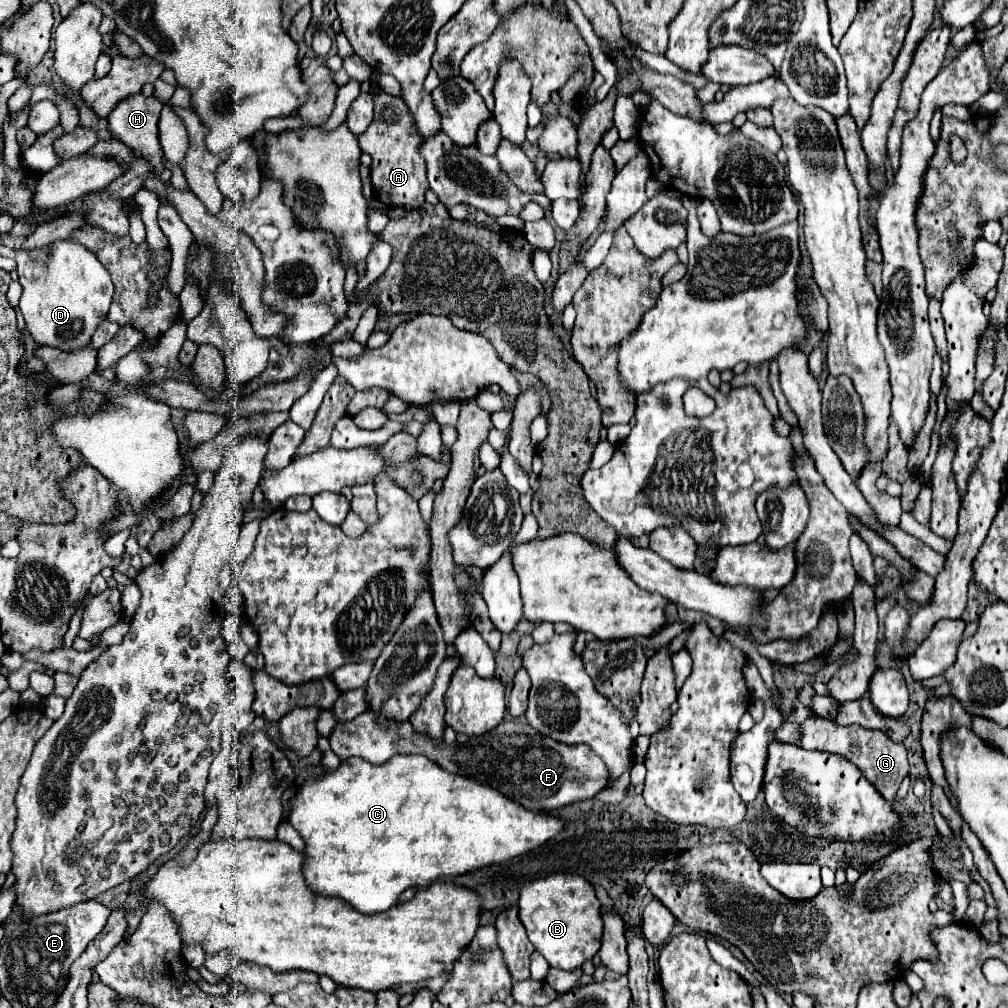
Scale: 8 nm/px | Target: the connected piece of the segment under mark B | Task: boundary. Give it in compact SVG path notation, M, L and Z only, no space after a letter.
M554 873L544 879L526 883L520 891L518 909L530 943L552 967L572 971L576 967L582 967L582 963L586 959L592 959L600 949L600 901L594 893L594 887L580 875Z

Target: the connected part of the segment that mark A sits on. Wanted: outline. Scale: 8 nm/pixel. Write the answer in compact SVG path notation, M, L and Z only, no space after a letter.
M382 87L374 89L374 121L358 137L362 151L372 155L370 171L372 171L374 193L388 207L412 207L412 209L422 207L426 203L424 193L428 189L426 163L418 153L422 135L418 135L416 131L412 133L412 119L408 119L408 115L404 115L404 117L400 115L400 119L396 119L396 123L386 123L382 119L384 105L396 107L396 111L404 109L404 101L400 97L386 93Z

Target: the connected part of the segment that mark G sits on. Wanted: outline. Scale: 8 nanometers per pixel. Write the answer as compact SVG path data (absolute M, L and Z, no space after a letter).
M808 717L802 723L802 739L798 745L804 749L818 749L844 755L864 773L864 777L882 793L884 799L888 799L890 803L902 803L896 801L896 797L898 797L898 787L904 775L908 773L906 747L902 743L894 743L884 731L866 729L862 725L838 725L830 717Z

